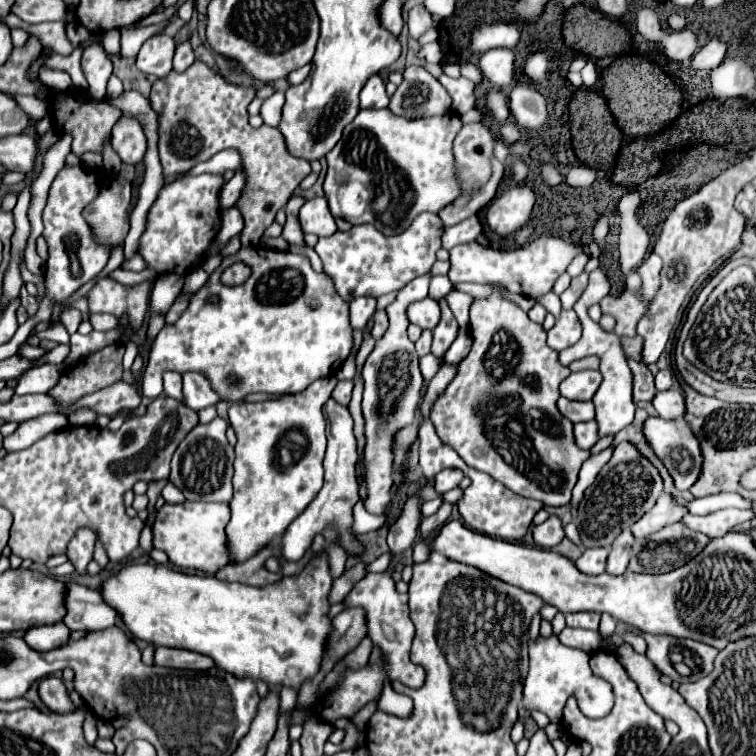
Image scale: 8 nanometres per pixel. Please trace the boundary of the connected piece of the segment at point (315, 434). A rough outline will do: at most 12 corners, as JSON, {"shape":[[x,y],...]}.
{"shape":[[336,378],[234,402],[232,556],[282,536],[322,488]]}

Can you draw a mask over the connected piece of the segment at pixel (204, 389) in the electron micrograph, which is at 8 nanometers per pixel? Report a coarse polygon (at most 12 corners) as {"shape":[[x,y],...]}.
{"shape":[[200,372],[182,374],[184,404],[196,412],[218,404],[210,380]]}

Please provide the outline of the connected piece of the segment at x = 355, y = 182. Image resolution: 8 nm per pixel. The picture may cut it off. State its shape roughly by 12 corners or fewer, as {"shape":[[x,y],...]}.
{"shape":[[360,110],[326,154],[334,216],[404,232],[462,194],[460,116]]}

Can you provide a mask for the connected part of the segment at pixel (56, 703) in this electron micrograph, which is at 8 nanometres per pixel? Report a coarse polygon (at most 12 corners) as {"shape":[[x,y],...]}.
{"shape":[[48,676],[40,680],[42,702],[58,714],[72,712],[60,678]]}

